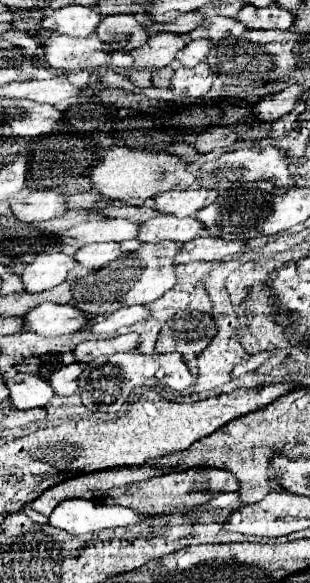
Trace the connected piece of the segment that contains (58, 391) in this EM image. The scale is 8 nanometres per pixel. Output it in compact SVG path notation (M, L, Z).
M68 364L62 366L58 372L52 374L50 378L50 386L54 388L56 396L70 396L78 390L78 376L82 374L82 364Z

